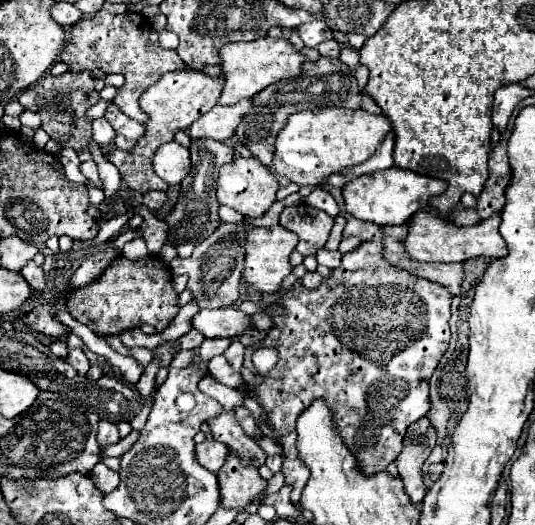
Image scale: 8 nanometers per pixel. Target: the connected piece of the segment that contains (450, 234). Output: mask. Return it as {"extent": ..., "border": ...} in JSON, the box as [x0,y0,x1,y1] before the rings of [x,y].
{"extent":[404,212,508,262],"border":[[[418,212],[410,220],[410,232],[404,240],[406,252],[412,256],[412,260],[418,262],[464,262],[470,258],[502,258],[508,254],[506,242],[498,232],[500,226],[500,212],[494,212],[490,218],[480,220],[472,226],[456,226],[448,220],[430,214],[430,212]]]}

